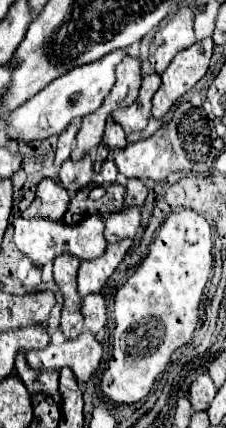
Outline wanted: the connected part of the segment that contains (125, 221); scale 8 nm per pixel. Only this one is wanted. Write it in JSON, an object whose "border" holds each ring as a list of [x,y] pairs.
{"border":[[[123,208],[119,212],[113,212],[105,222],[105,238],[107,242],[135,238],[139,224],[141,224],[139,208]]]}

